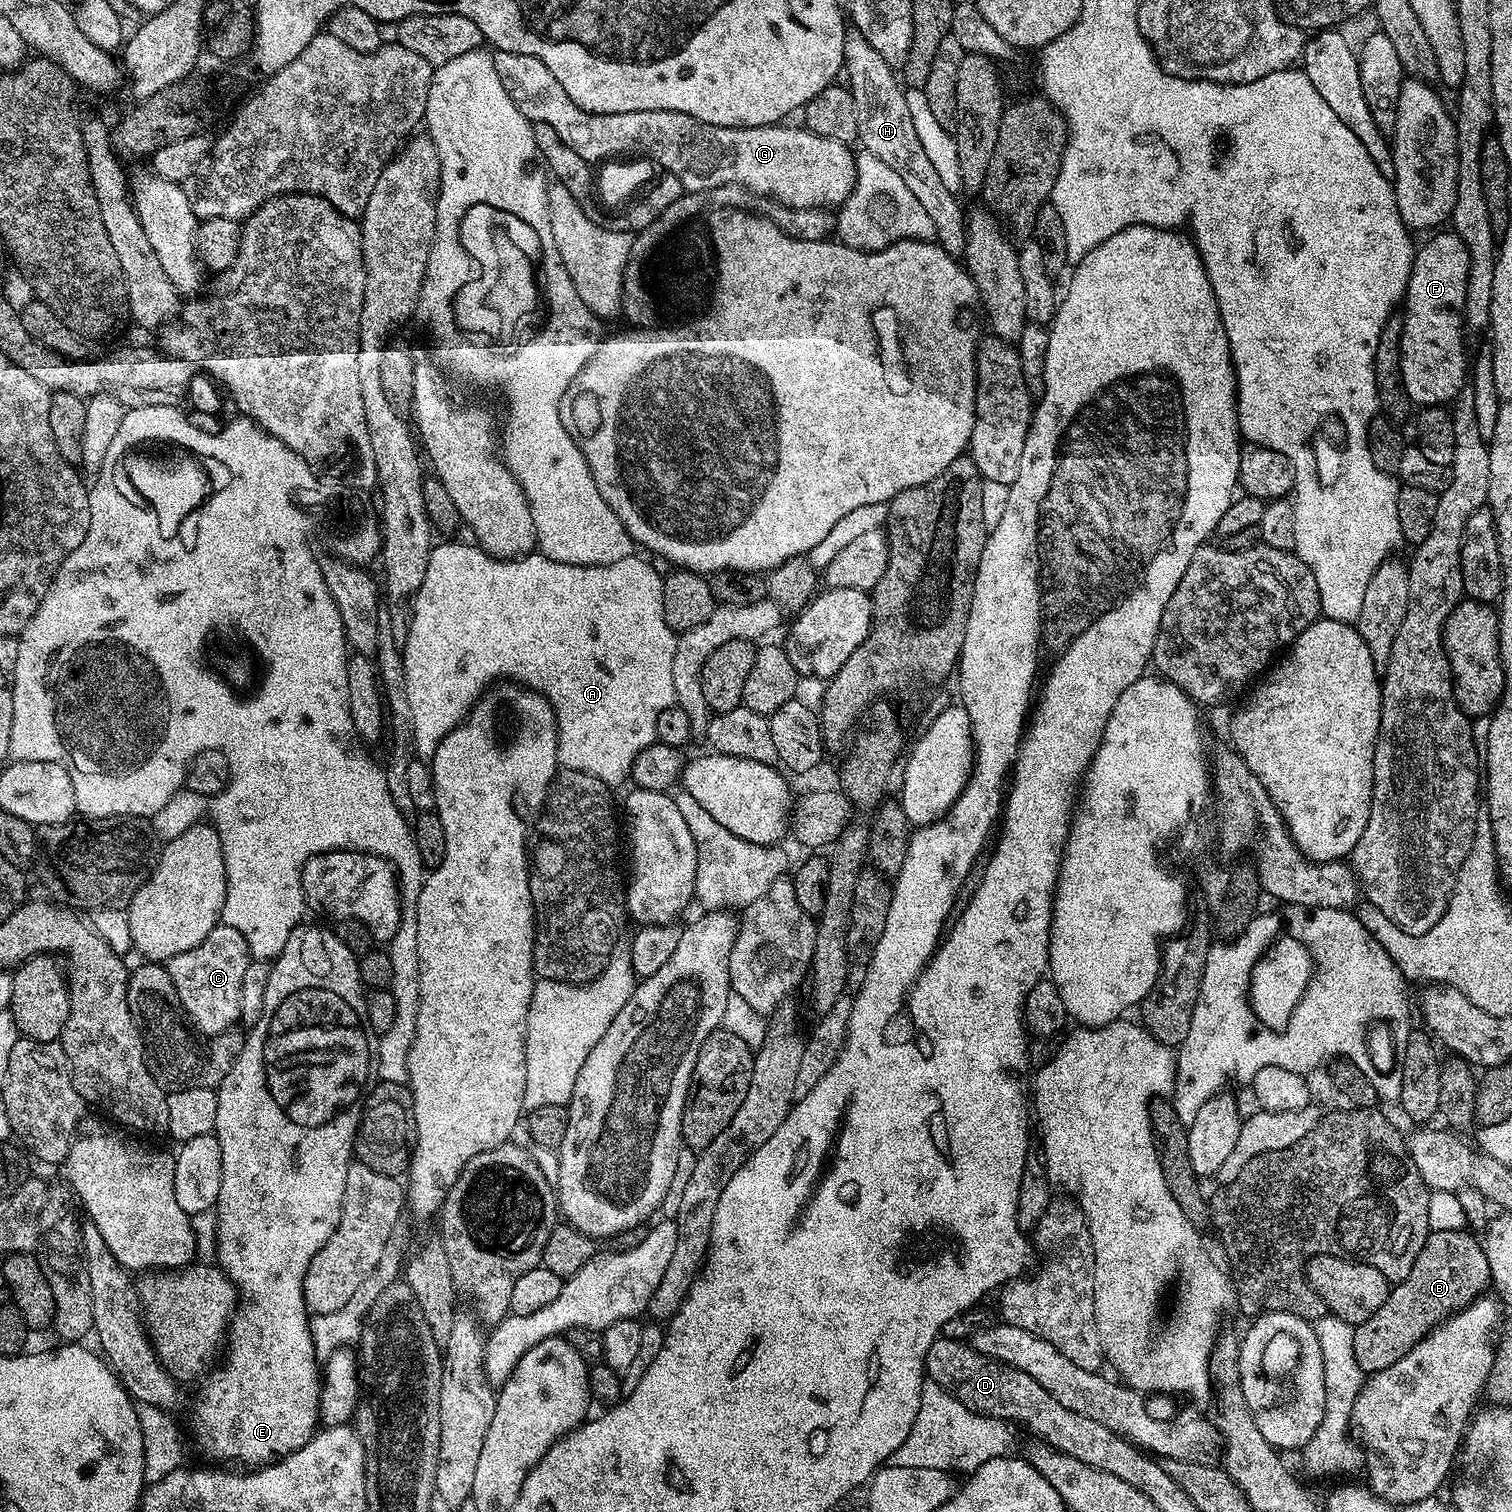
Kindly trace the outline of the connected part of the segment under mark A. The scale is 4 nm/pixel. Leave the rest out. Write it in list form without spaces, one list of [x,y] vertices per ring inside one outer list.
[[[440,544],[433,547],[428,555],[426,574],[422,578],[422,586],[418,586],[415,596],[410,601],[408,618],[408,635],[402,641],[402,653],[406,678],[406,697],[410,702],[413,718],[413,736],[415,755],[430,758],[438,746],[438,742],[454,726],[468,714],[468,709],[476,703],[485,691],[487,682],[500,682],[507,678],[533,692],[541,692],[550,703],[556,715],[556,737],[558,738],[558,758],[560,764],[570,772],[585,772],[598,778],[603,784],[616,786],[619,780],[627,781],[632,775],[634,758],[646,746],[657,743],[656,723],[662,710],[673,707],[676,702],[674,694],[674,650],[678,639],[677,633],[666,622],[662,606],[662,590],[664,582],[654,570],[654,566],[640,554],[630,558],[622,558],[622,562],[614,562],[610,566],[594,566],[583,568],[566,562],[554,562],[543,554],[529,554],[515,558],[501,558],[485,552],[479,544]]]

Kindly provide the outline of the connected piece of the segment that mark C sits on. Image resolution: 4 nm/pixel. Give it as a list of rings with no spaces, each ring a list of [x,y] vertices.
[[[223,922],[210,930],[210,934],[206,934],[206,938],[194,946],[194,950],[186,950],[167,961],[166,967],[176,987],[179,1007],[188,1011],[201,1037],[223,1036],[236,1019],[241,1019],[240,995],[249,963],[246,938],[242,938],[238,930]]]

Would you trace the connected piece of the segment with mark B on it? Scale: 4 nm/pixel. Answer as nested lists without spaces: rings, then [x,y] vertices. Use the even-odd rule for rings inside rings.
[[[1468,1230],[1429,1231],[1414,1266],[1410,1266],[1410,1274],[1389,1291],[1386,1302],[1378,1306],[1375,1314],[1355,1325],[1354,1358],[1358,1358],[1358,1367],[1365,1374],[1394,1366],[1433,1328],[1489,1291],[1492,1275],[1484,1246],[1471,1234]]]

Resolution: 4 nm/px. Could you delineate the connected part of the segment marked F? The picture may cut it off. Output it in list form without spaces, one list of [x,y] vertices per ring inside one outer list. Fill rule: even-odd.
[[[1440,230],[1429,235],[1424,245],[1415,249],[1412,270],[1408,274],[1408,291],[1402,301],[1402,378],[1416,406],[1448,406],[1465,387],[1468,376],[1468,352],[1464,349],[1466,325],[1464,322],[1464,295],[1470,274],[1470,254],[1466,242],[1451,230]]]

